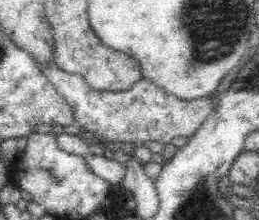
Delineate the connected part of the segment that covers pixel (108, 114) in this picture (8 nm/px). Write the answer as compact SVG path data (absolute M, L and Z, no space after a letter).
M48 61L41 72L74 110L75 125L109 141L128 142L131 145L145 141L166 144L173 137L190 137L210 115L214 106L210 97L180 99L144 78L139 79L128 91L98 91L92 89L80 74L66 73L53 61Z

